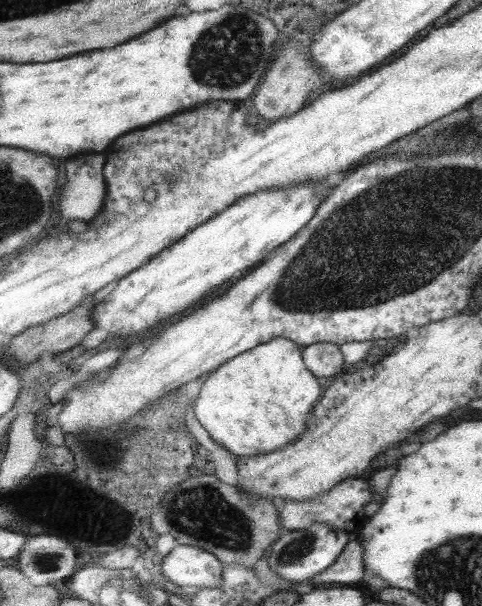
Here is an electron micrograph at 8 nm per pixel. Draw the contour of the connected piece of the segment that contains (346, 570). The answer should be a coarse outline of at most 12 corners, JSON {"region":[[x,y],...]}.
{"region":[[349,541],[336,562],[313,576],[312,585],[352,586],[363,576],[364,548]]}

